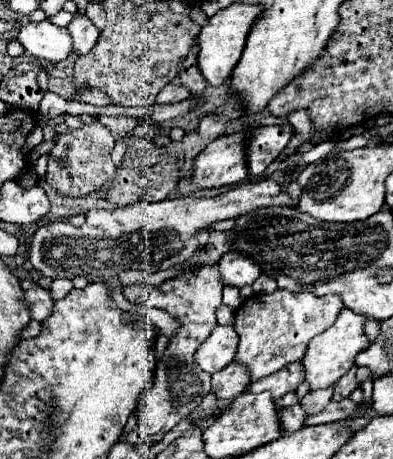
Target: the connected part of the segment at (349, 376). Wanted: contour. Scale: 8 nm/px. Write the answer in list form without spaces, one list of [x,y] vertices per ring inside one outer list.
[[[356,366],[350,368],[350,372],[346,372],[336,384],[334,384],[334,396],[332,396],[332,402],[338,402],[346,396],[350,396],[350,392],[358,386],[356,382]]]

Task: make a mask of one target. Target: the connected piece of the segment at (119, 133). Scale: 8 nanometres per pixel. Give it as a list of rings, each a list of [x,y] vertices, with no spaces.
[[[100,116],[100,124],[106,124],[106,128],[112,132],[114,140],[126,136],[136,124],[142,124],[144,118],[128,118],[128,116]]]

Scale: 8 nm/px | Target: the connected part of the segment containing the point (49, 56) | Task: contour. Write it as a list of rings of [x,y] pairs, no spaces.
[[[50,20],[28,22],[18,32],[18,42],[26,48],[34,58],[42,58],[48,62],[64,60],[72,50],[70,32],[62,26],[50,24]]]

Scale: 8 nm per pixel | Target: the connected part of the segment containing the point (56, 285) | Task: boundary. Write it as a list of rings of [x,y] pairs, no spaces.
[[[60,278],[52,280],[52,284],[50,284],[50,288],[48,288],[52,300],[60,300],[60,298],[64,298],[70,290],[72,290],[72,282],[70,282],[70,280],[60,280]]]

